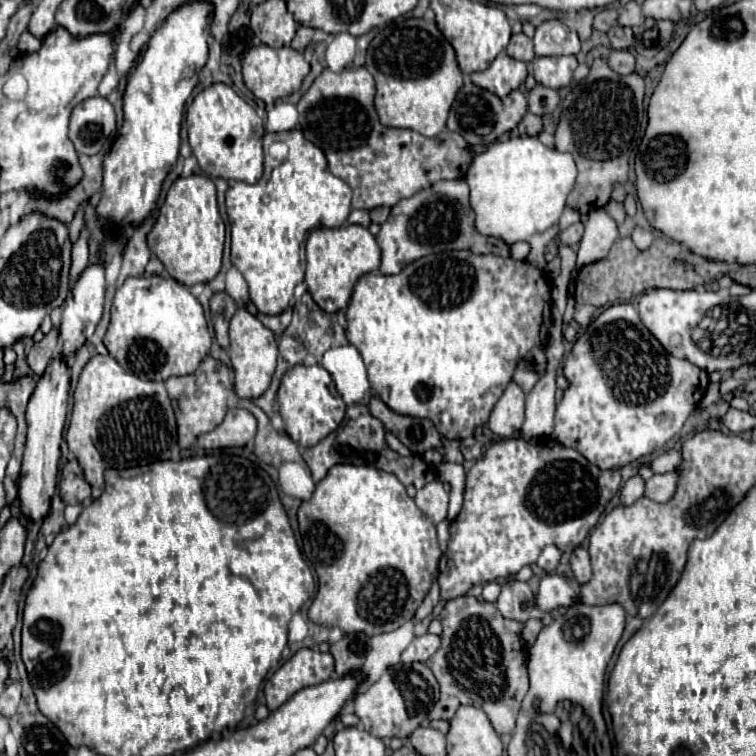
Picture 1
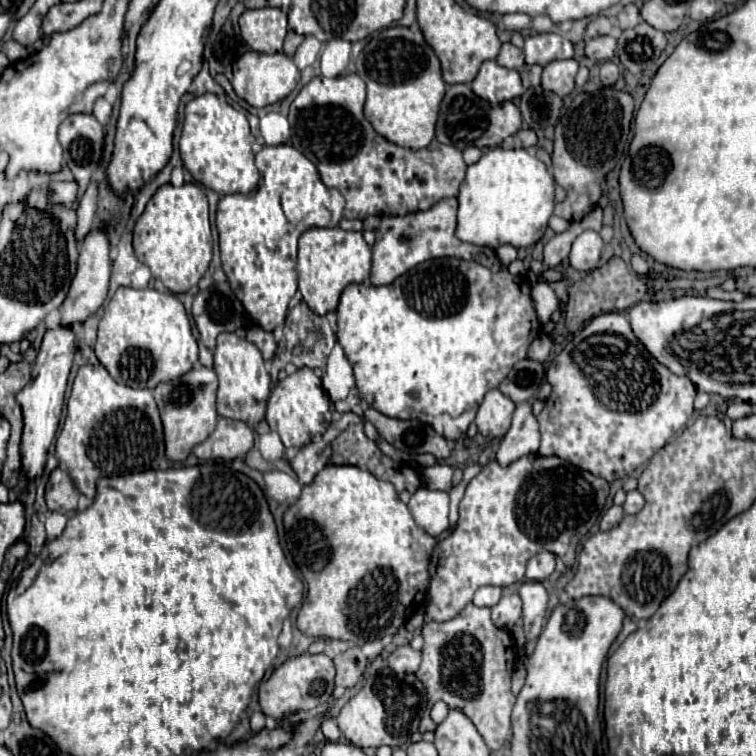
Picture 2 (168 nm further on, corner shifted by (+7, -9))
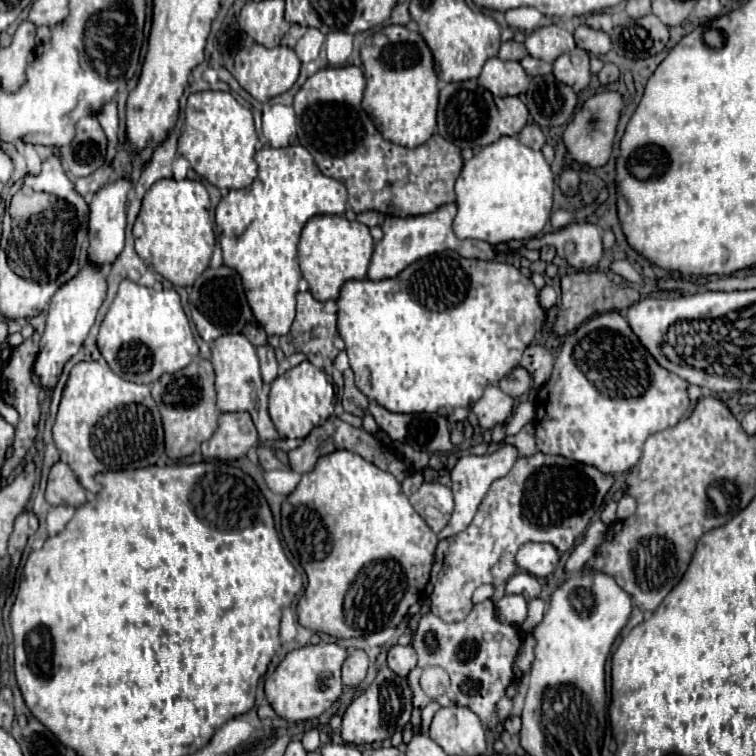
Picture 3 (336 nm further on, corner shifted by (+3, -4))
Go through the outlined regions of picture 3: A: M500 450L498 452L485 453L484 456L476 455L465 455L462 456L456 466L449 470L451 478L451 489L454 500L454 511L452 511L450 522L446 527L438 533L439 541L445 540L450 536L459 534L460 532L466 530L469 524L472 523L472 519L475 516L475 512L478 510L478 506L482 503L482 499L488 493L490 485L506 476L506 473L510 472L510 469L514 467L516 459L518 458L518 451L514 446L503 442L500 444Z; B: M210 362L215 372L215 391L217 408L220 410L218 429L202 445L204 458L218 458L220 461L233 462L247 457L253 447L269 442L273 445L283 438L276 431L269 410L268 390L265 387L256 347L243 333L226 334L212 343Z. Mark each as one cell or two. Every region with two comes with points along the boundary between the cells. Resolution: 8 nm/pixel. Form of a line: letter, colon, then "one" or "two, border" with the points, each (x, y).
A: one
B: two, border (221, 413), (246, 411), (251, 417), (260, 442)

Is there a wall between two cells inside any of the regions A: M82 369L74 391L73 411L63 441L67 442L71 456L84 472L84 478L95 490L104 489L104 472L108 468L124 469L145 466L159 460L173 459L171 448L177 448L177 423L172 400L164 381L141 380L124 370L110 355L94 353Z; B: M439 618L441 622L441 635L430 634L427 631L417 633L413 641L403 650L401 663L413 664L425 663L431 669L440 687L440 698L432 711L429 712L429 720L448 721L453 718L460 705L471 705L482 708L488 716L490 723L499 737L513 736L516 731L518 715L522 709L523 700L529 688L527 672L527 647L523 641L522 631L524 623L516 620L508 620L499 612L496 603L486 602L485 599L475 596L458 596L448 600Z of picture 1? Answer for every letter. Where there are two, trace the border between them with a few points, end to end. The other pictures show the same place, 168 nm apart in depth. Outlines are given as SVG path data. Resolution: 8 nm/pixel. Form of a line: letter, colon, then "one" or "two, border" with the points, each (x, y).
A: one
B: two, border (440, 636), (438, 647), (426, 662)

